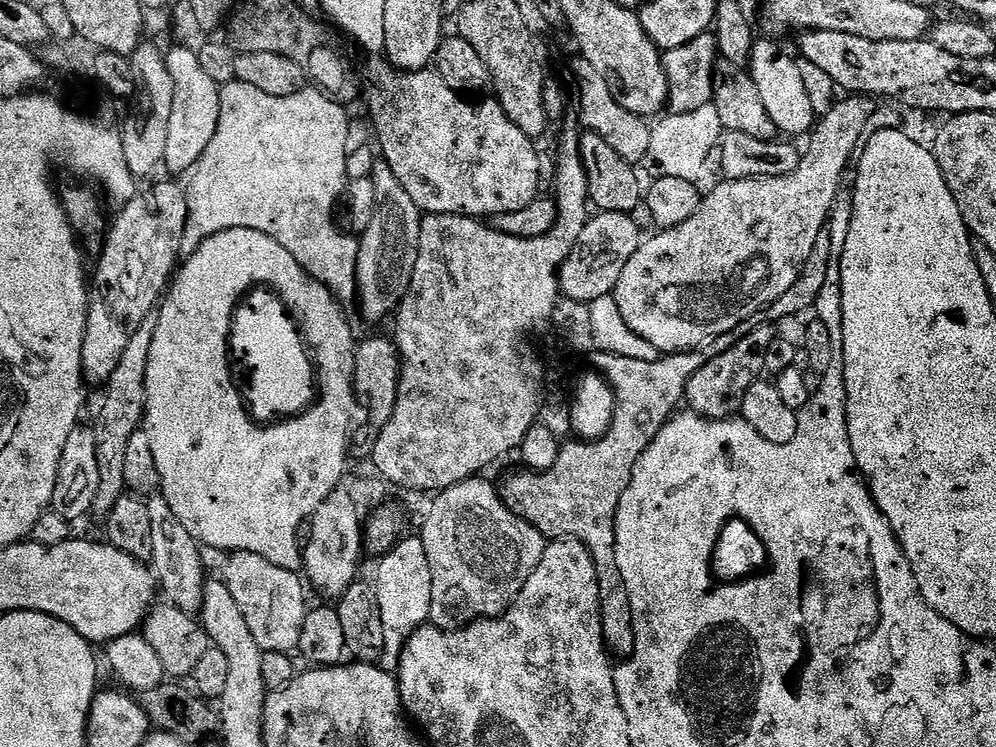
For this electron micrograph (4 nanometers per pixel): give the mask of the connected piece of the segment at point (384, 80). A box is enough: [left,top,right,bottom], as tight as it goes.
[366,58,541,218]

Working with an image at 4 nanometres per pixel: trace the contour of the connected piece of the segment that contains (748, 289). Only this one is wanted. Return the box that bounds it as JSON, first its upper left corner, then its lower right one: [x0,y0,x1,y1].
[614,94,874,354]

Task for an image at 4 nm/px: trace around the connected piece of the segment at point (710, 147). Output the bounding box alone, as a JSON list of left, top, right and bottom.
[651,103,725,181]

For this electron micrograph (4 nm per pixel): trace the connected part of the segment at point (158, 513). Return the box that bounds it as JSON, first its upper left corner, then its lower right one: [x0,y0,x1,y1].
[147,494,204,614]

